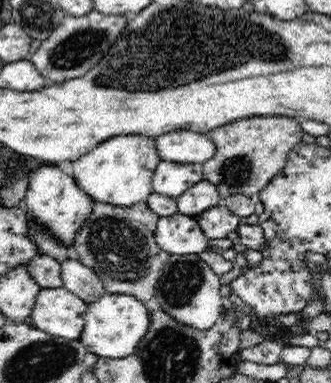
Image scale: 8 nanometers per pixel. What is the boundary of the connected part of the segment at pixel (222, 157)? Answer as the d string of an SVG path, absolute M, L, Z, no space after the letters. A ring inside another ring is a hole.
M284 115L243 117L207 133L215 142L217 154L203 163L203 180L209 181L222 198L241 193L256 197L281 169L285 167L291 149L302 142L301 119Z

